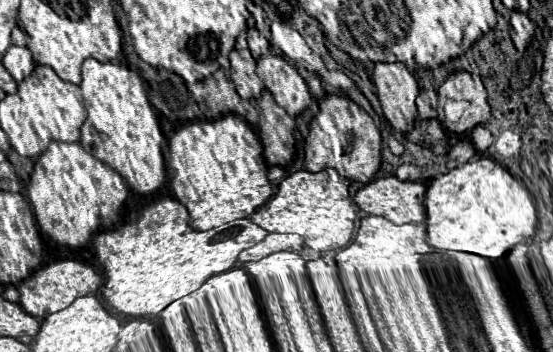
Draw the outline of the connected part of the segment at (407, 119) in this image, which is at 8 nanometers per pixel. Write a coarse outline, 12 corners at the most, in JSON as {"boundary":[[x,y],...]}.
{"boundary":[[400,62],[376,64],[384,116],[414,130],[416,78]]}

